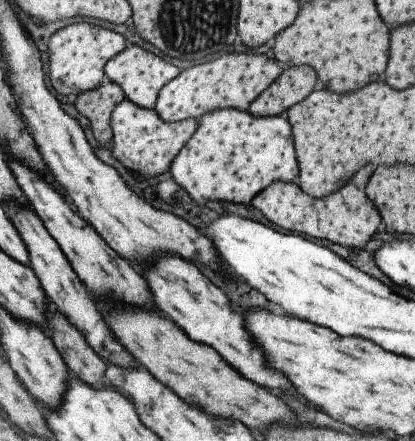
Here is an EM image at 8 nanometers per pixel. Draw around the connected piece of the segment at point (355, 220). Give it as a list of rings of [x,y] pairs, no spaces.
[[[371,164],[363,166],[353,174],[349,182],[323,199],[313,199],[303,194],[295,182],[275,181],[253,196],[250,204],[257,208],[271,224],[285,228],[287,232],[303,234],[317,240],[329,240],[347,248],[363,248],[371,240],[371,236],[375,234],[381,222],[376,208],[363,192],[371,172],[373,172]]]

